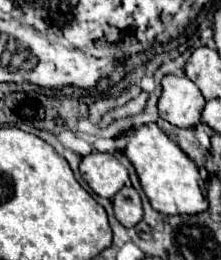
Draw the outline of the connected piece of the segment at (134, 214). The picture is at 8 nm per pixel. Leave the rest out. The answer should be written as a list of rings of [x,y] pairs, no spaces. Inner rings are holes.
[[[125,185],[123,189],[119,189],[115,193],[115,197],[113,197],[113,209],[115,209],[115,217],[125,227],[137,225],[141,221],[141,217],[143,217],[141,197],[139,197],[139,193],[131,185]]]

